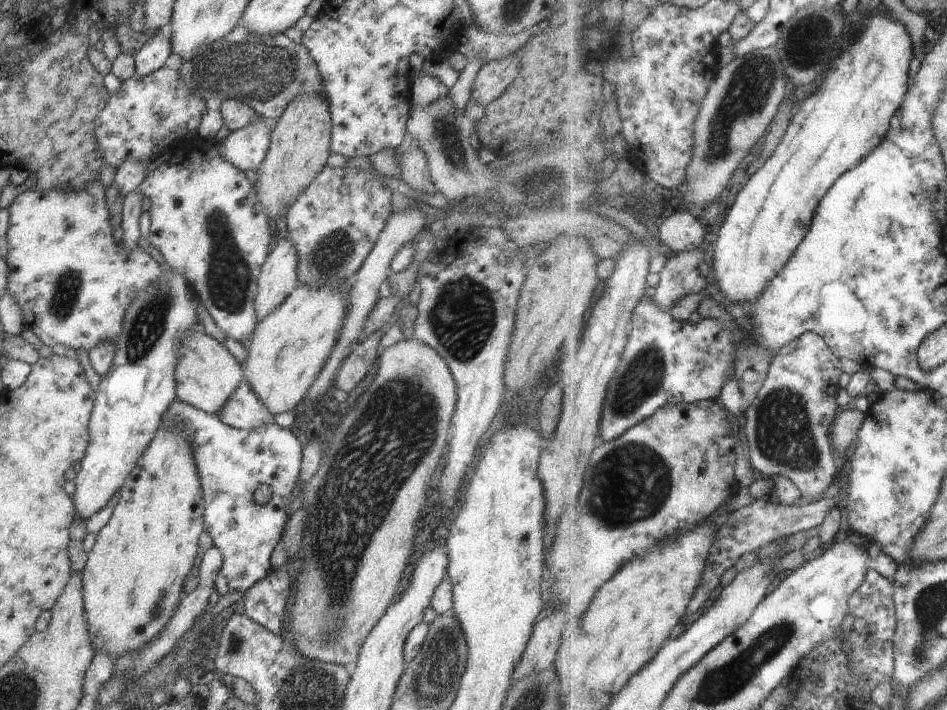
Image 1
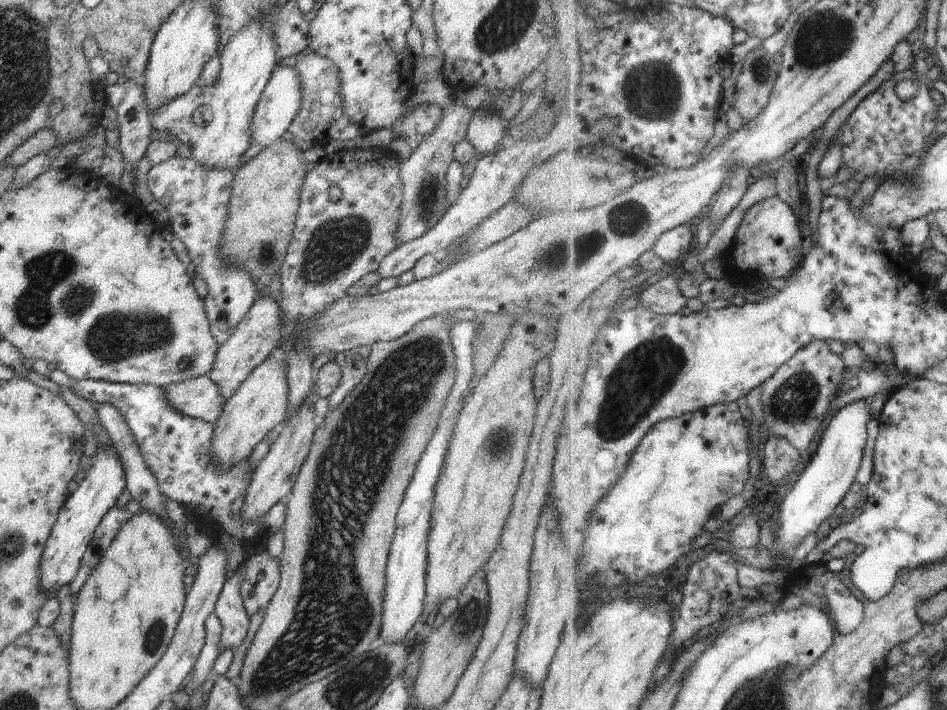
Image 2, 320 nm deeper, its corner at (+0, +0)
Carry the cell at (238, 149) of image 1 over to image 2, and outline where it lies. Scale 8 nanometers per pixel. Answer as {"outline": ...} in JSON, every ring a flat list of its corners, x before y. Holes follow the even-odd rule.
{"outline":[[276,66,274,72,266,88,262,92,254,117,250,122,250,142,251,146,260,146,260,148,272,145,276,140,280,139,289,131,292,120,296,118,298,110,300,110,300,102,302,96,300,94,300,80,298,74,294,72,294,68,286,66]]}

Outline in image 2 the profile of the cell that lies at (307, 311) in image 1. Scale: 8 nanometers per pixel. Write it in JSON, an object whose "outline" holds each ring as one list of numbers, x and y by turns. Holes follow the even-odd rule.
{"outline":[[280,347,274,351,244,380,243,384,236,390,236,393,228,400,220,414,220,418,213,423,214,436,212,436,212,460,220,468,232,468,232,464,238,464,251,455,254,448,264,439,275,427,280,426,288,416,288,372,287,362,282,360,283,350]]}

